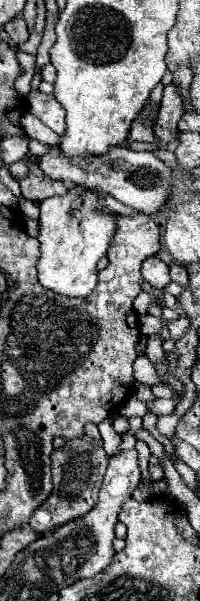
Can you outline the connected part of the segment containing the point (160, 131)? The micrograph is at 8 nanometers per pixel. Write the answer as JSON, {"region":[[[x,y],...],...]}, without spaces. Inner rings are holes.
{"region":[[[171,84],[165,88],[161,108],[155,120],[155,136],[159,140],[157,150],[169,150],[173,152],[179,144],[179,130],[177,122],[183,116],[183,100],[177,94],[177,88]]]}

